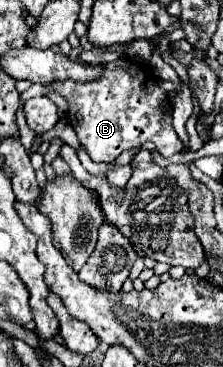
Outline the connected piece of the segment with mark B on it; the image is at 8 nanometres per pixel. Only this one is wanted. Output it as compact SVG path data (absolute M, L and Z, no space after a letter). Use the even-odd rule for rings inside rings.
M118 60L106 64L106 70L94 82L78 84L66 80L52 84L54 92L68 102L68 122L94 162L114 162L122 152L138 148L146 140L154 142L164 158L172 158L182 150L182 142L172 128L172 104L156 78L154 82L148 80L148 64L142 66L132 60Z

